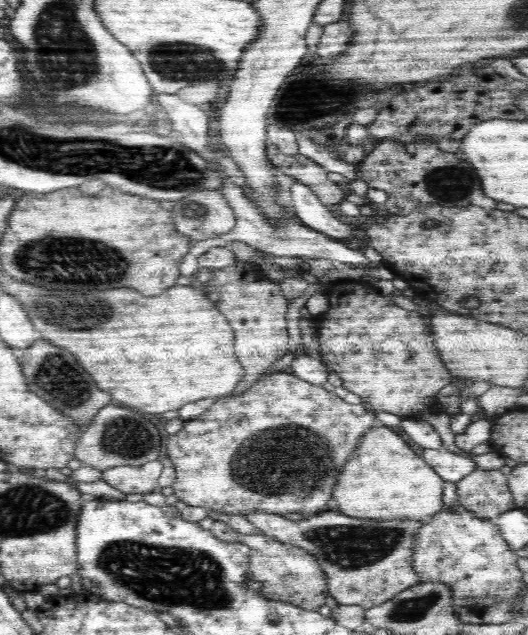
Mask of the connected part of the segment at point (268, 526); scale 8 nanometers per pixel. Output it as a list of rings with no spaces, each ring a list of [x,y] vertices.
[[[329,510],[298,521],[258,511],[248,512],[244,516],[266,536],[314,556],[326,574],[329,596],[336,598],[340,605],[358,604],[364,610],[374,608],[386,600],[392,600],[406,588],[422,583],[420,575],[412,567],[412,557],[414,532],[424,520],[359,519]]]

